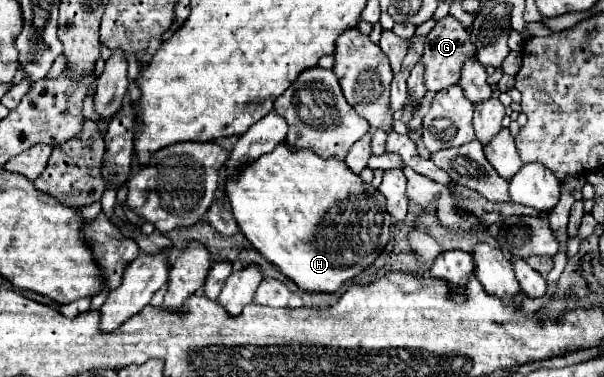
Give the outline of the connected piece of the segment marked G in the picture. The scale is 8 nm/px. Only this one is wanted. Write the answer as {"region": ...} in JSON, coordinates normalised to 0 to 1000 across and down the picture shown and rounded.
{"region":[[[748,42],[728,53],[715,85],[705,95],[702,117],[702,143],[699,143],[699,170],[702,170],[702,223],[712,244],[728,244],[748,223],[758,223],[762,212],[762,186],[772,164],[772,154],[788,154],[788,127],[778,111],[772,74]]]}

